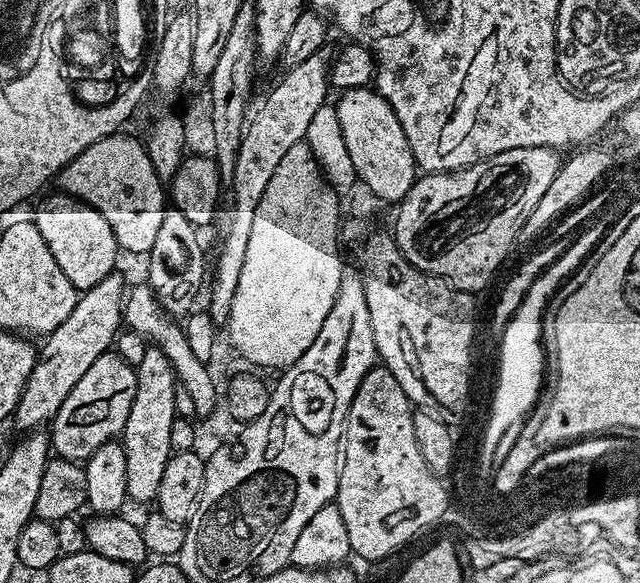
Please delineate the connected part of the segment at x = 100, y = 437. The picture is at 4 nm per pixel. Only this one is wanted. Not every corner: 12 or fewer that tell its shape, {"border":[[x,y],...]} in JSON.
{"border":[[88,367],[52,422],[59,458],[85,462],[126,426],[138,370]]}

